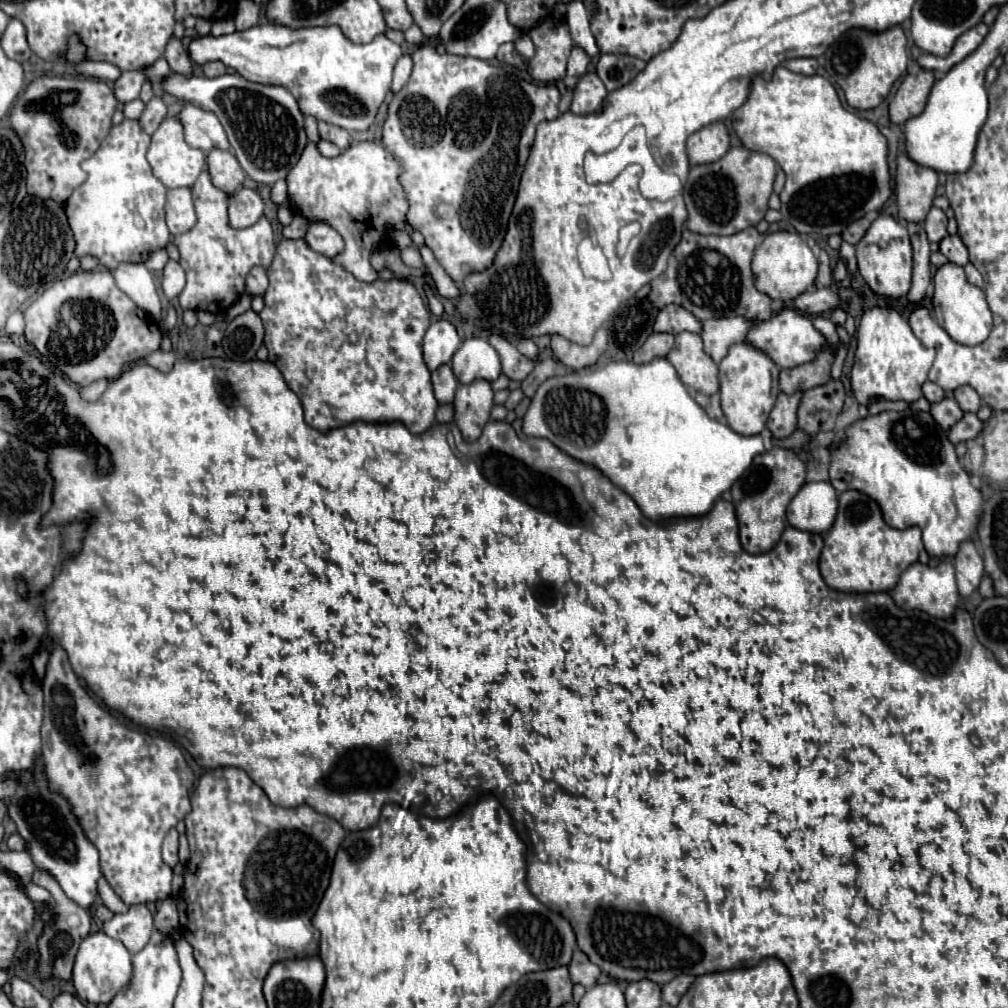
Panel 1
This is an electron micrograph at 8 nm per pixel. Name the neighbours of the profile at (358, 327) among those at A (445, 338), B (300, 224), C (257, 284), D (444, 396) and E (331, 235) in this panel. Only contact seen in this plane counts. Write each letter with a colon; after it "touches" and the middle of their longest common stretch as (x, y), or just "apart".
A: touches (422, 348)
B: touches (292, 238)
C: touches (268, 281)
D: touches (433, 389)
E: touches (316, 250)

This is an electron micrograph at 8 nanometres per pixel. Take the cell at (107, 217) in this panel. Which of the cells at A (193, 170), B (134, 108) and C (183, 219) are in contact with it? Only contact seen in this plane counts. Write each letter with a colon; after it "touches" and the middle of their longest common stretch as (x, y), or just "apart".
A: touches (152, 167)
B: touches (131, 118)
C: touches (165, 215)

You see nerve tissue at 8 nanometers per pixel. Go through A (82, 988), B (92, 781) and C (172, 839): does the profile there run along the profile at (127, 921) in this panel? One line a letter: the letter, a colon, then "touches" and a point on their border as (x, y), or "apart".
A: touches (116, 938)
B: touches (138, 904)
C: apart

